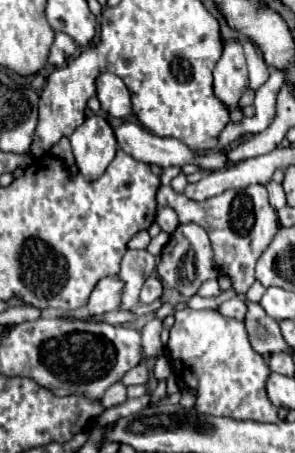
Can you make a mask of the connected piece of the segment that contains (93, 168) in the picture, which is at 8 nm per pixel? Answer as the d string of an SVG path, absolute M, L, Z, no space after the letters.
M90 115L70 135L70 143L76 165L88 181L98 179L106 171L118 149L112 125L100 115Z

